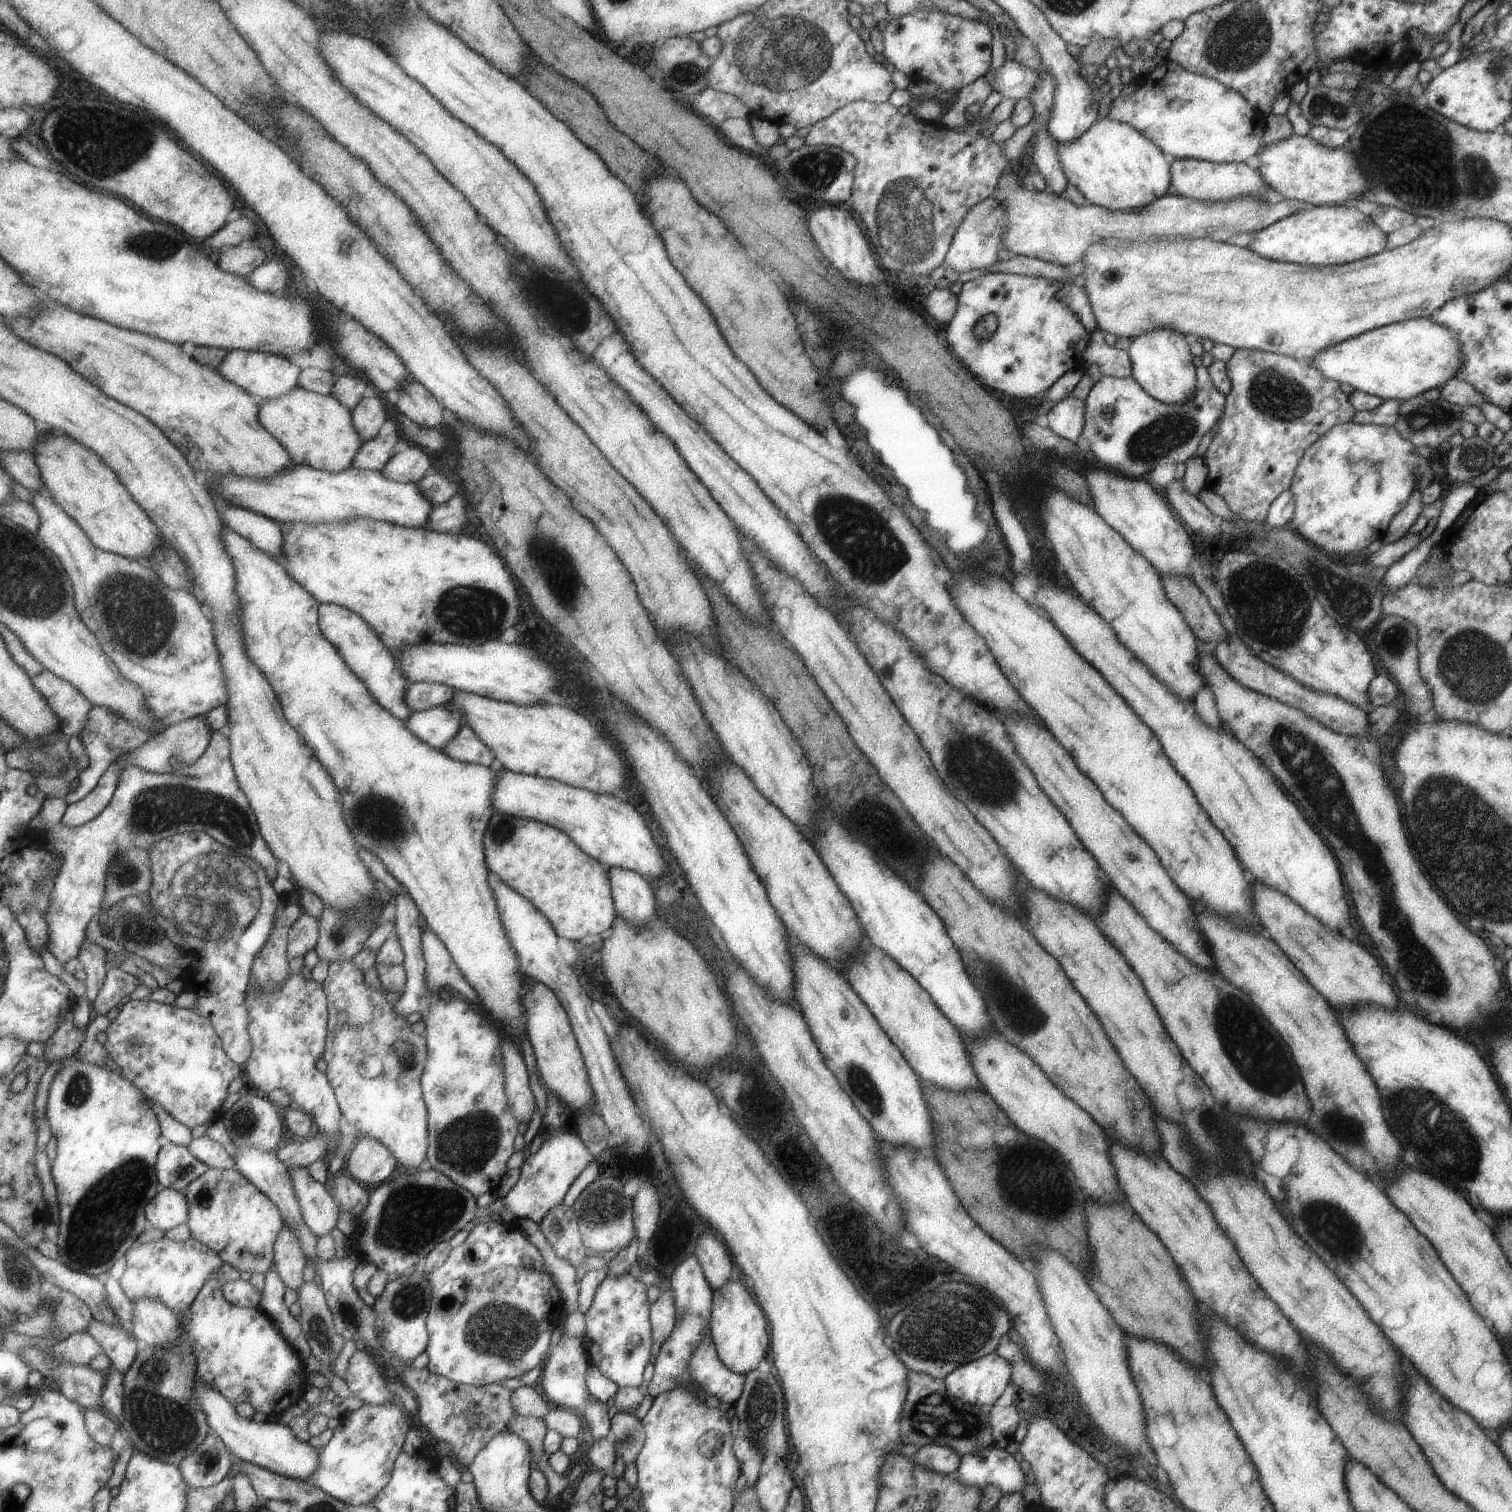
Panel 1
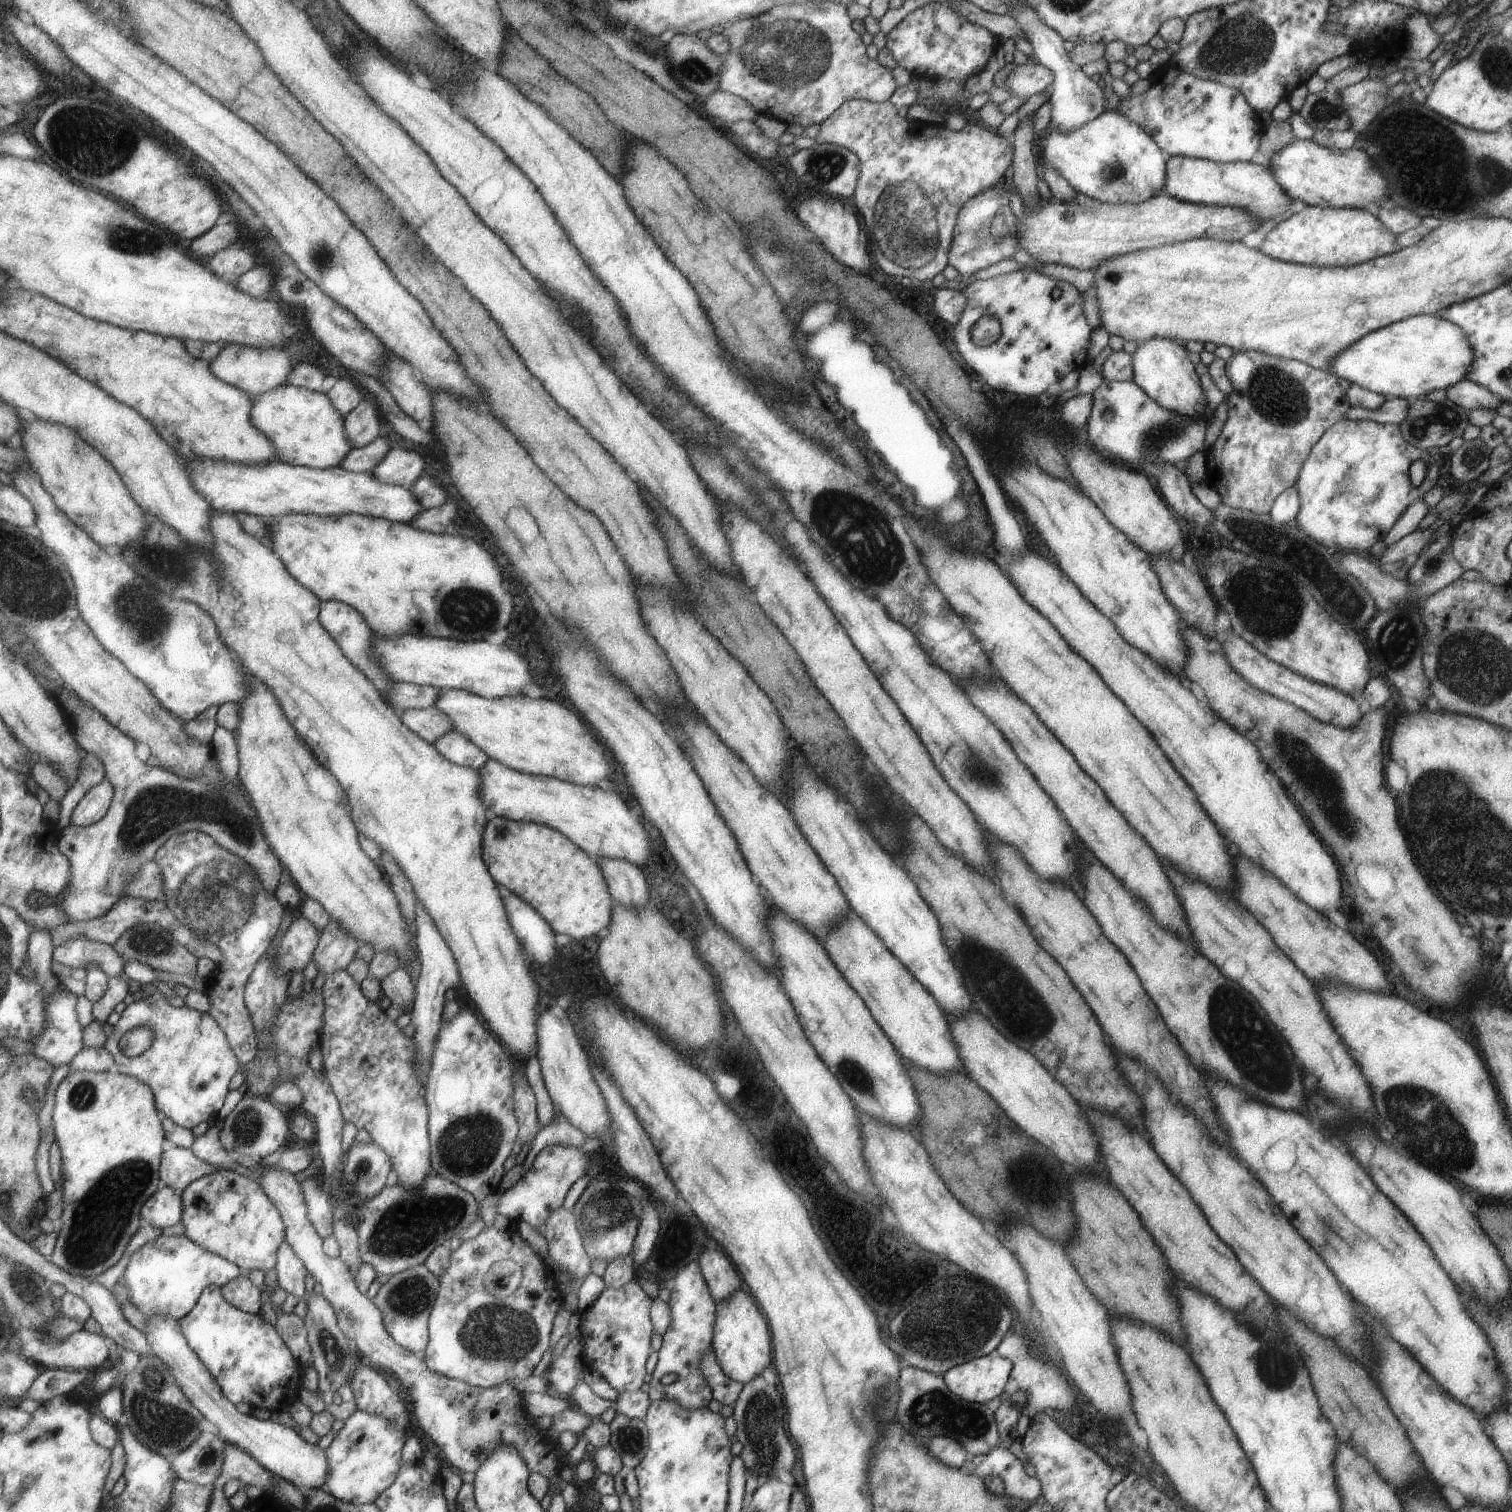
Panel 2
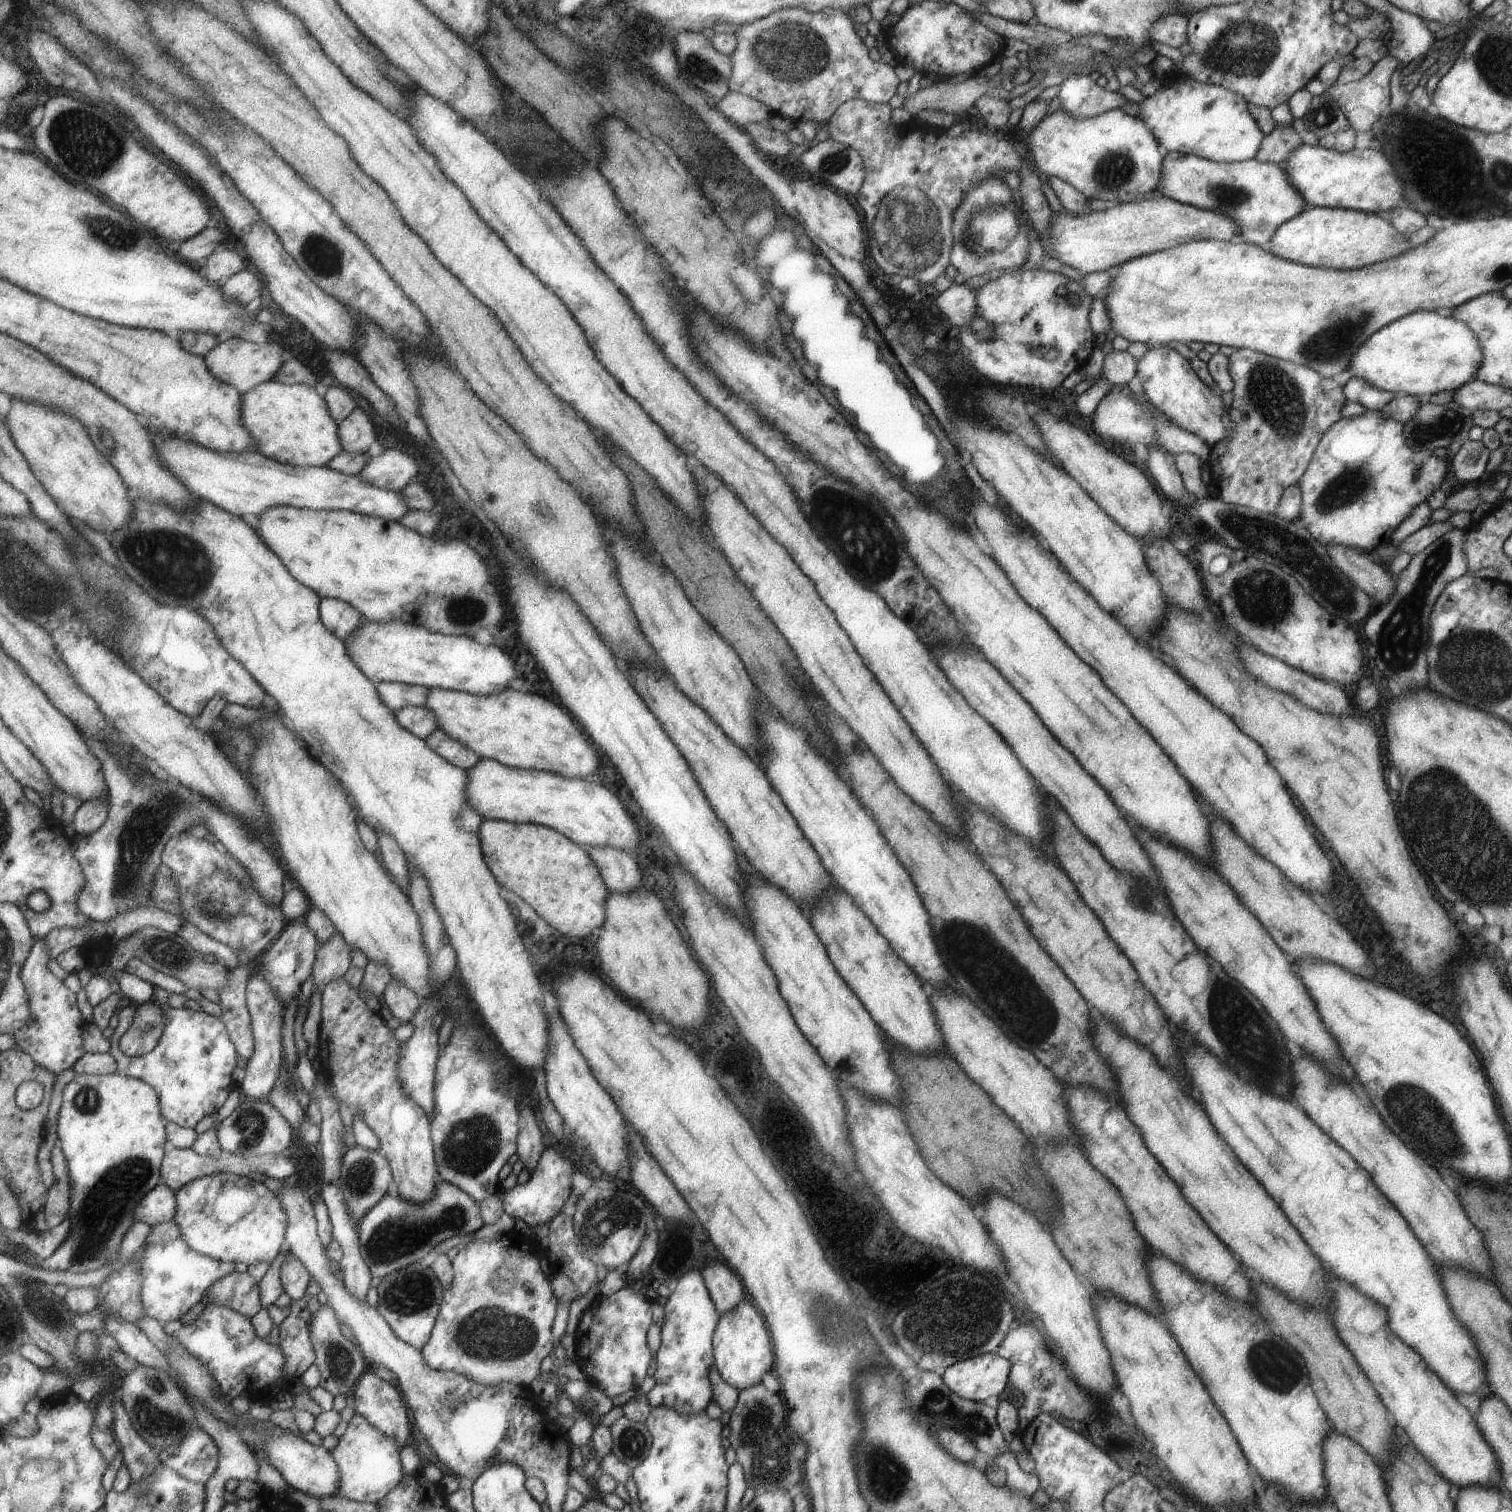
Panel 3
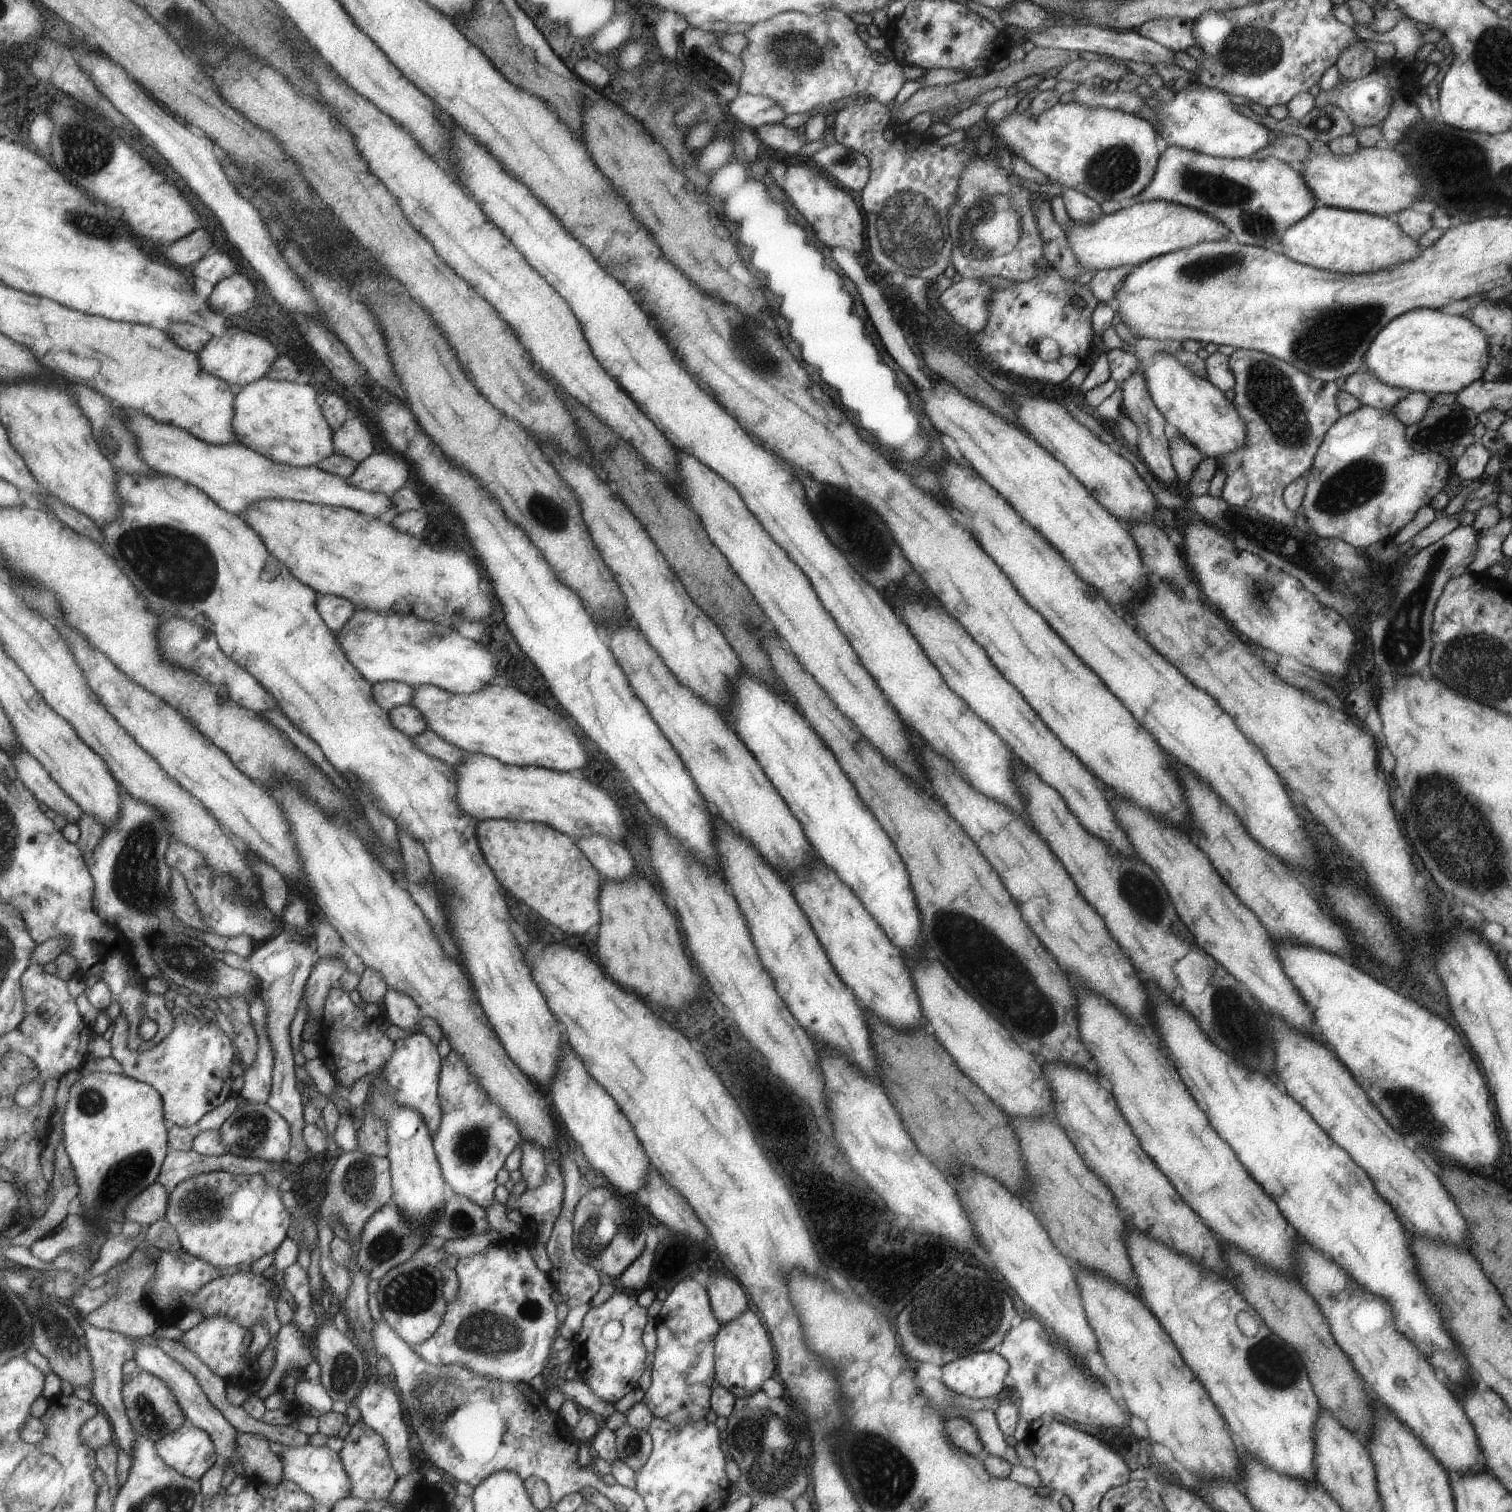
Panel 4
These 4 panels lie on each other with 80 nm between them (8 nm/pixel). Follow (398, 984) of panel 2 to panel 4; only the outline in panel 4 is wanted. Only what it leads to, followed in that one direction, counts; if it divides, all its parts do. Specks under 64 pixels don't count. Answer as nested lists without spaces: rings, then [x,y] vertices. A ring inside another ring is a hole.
[[[389,989],[384,1001],[387,1019],[390,1023],[406,1030],[409,1036],[419,1033],[417,1024],[422,1017],[420,1007],[416,1000],[408,994]]]

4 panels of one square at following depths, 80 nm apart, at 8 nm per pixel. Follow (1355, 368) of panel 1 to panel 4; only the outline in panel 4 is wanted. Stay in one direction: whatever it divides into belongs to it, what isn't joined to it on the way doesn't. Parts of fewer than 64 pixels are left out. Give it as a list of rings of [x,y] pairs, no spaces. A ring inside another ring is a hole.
[[[1415,309],[1390,320],[1371,341],[1364,354],[1365,369],[1381,382],[1428,395],[1458,393],[1462,388],[1482,378],[1488,365],[1488,344],[1481,329],[1463,315],[1448,315],[1439,309]]]

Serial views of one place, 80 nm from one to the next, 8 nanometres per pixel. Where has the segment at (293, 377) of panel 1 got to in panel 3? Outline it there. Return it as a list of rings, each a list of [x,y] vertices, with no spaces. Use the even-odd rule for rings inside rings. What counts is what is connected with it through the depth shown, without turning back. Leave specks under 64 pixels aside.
[[[231,337],[219,343],[208,355],[205,360],[211,372],[227,384],[233,385],[243,394],[252,390],[261,383],[275,380],[277,374],[284,366],[283,346],[277,342],[249,342],[239,337]]]

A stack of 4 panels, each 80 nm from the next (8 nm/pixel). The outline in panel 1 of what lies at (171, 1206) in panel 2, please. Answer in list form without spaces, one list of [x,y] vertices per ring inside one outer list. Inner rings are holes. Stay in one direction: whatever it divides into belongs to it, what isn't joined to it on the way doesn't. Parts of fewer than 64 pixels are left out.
[[[164,1188],[146,1208],[149,1225],[162,1231],[187,1223],[190,1214],[186,1192],[170,1188]]]

